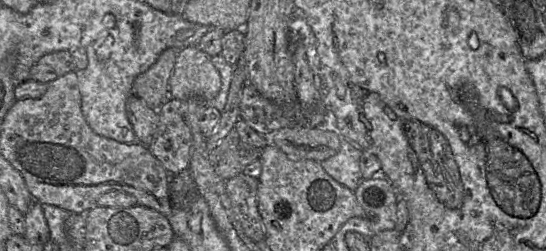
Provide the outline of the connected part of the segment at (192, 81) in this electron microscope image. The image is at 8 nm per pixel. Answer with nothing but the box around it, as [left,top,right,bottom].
[169,46,221,102]

